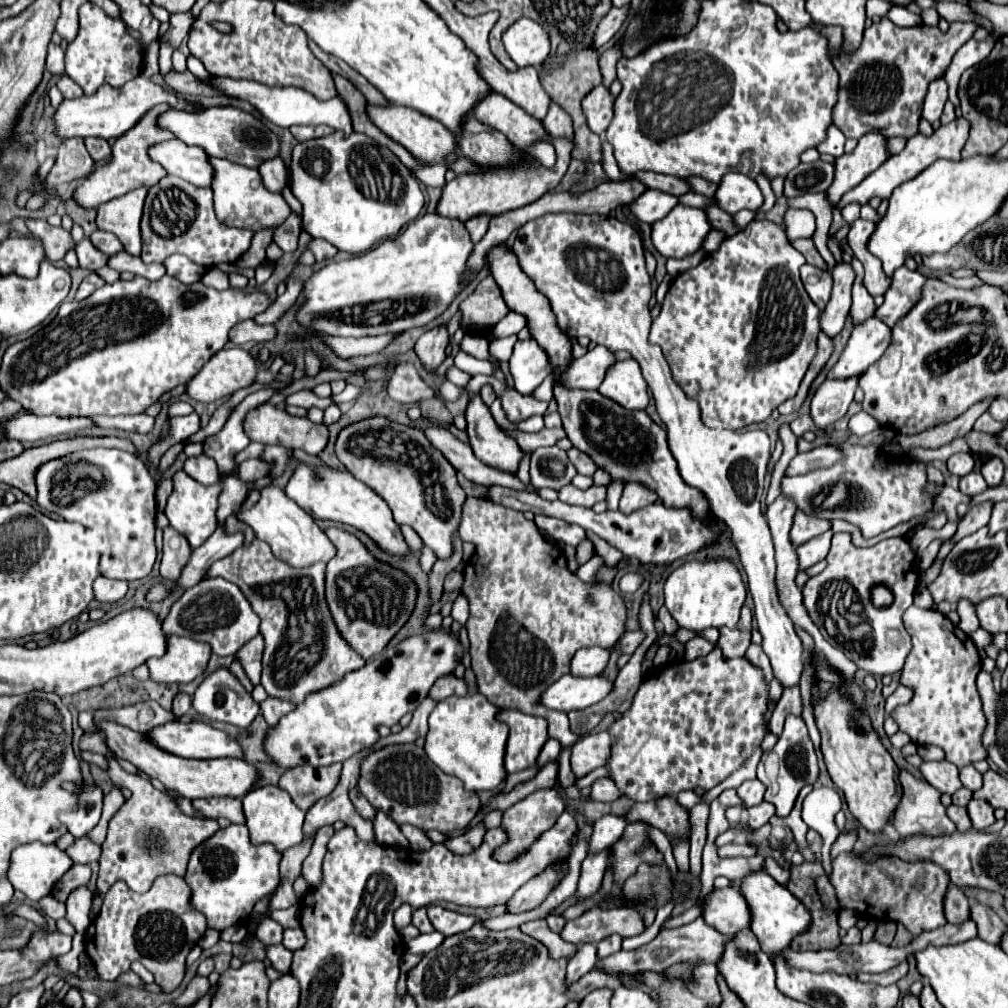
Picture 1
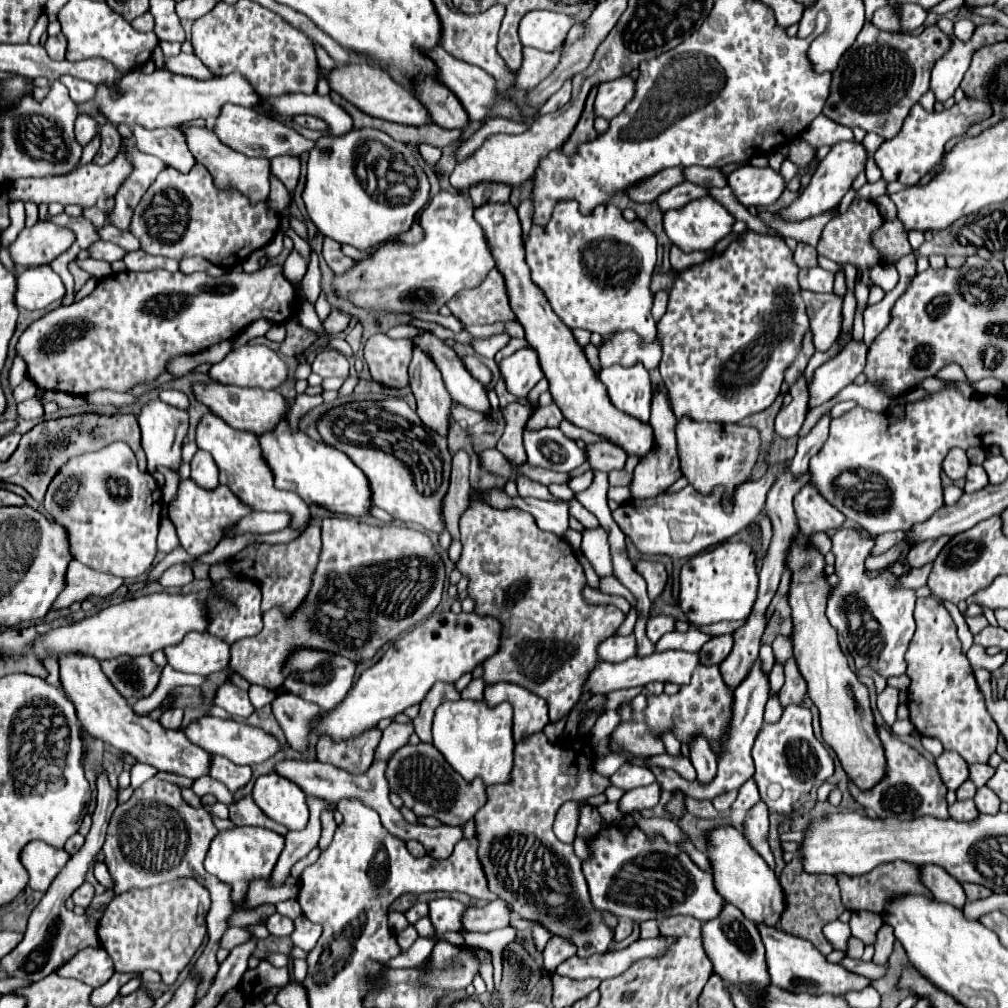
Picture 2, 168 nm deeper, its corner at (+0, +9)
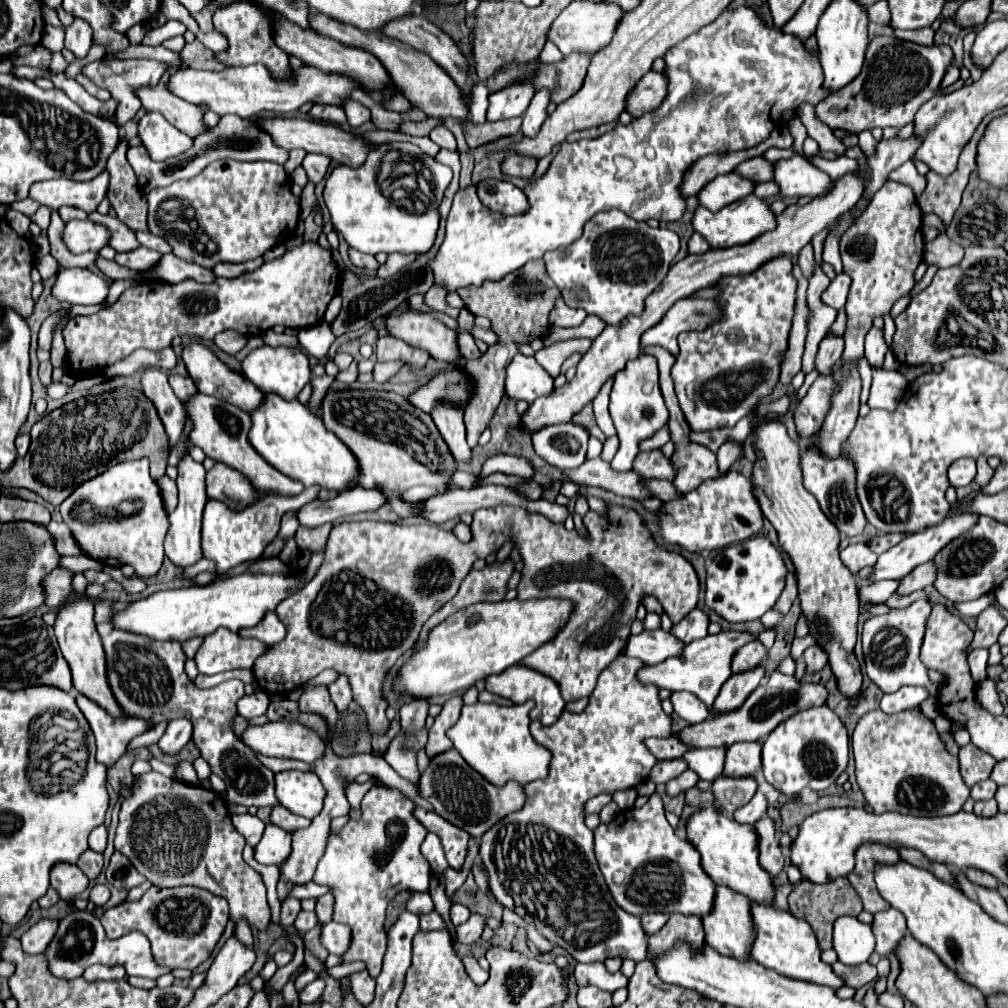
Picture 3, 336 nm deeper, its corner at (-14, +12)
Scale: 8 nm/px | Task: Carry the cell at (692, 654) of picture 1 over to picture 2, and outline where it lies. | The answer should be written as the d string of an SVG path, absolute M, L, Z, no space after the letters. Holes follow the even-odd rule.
M714 635L710 641L706 641L700 649L700 661L702 663L722 663L732 647L732 635Z

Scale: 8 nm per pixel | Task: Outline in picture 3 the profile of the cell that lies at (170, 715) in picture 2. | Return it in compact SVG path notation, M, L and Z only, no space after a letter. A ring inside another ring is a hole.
M174 720L168 724L158 746L164 754L178 754L192 738L192 724L188 720Z

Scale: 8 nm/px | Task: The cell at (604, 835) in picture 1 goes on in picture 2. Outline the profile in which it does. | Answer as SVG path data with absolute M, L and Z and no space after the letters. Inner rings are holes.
M652 783L646 787L638 787L632 791L626 791L622 795L622 799L618 801L618 809L622 813L634 813L634 811L642 811L642 809L652 809L658 803L660 797L660 785Z

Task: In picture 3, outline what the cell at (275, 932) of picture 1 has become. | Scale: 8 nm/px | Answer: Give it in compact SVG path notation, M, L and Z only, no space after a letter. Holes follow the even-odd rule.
M302 910L302 912L298 914L296 922L294 922L294 926L296 926L300 932L308 932L308 930L312 930L316 924L318 924L316 912L306 912L306 910Z

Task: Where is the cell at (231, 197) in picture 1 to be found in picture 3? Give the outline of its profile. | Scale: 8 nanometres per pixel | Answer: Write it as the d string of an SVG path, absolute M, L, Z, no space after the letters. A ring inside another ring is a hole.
M164 74L164 78L154 88L142 86L136 88L134 94L140 98L146 112L160 112L170 124L182 128L182 132L186 132L190 138L206 130L202 122L204 112L200 112L196 104L190 104L168 90L168 74Z

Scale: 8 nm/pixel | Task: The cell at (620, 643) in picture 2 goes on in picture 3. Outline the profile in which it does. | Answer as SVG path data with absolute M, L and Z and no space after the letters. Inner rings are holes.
M652 630L632 636L632 640L628 640L626 644L626 656L640 658L648 666L654 666L670 656L680 656L684 646L686 644L678 640L674 634L664 630Z

